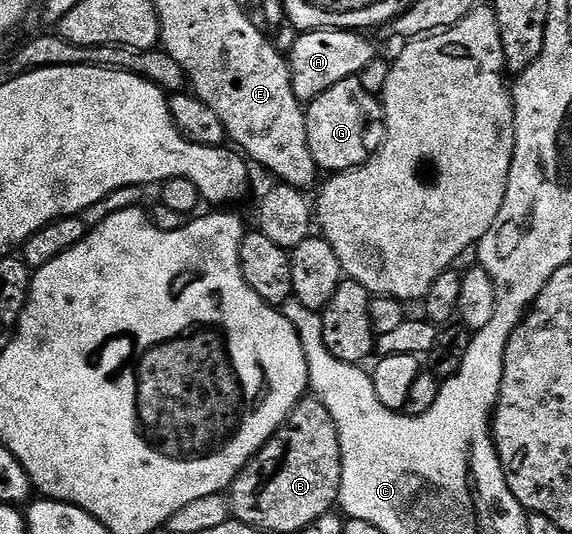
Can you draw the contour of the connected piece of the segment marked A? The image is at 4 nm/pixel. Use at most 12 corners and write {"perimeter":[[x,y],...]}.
{"perimeter":[[304,31],[287,50],[292,90],[311,103],[376,57],[365,34]]}

